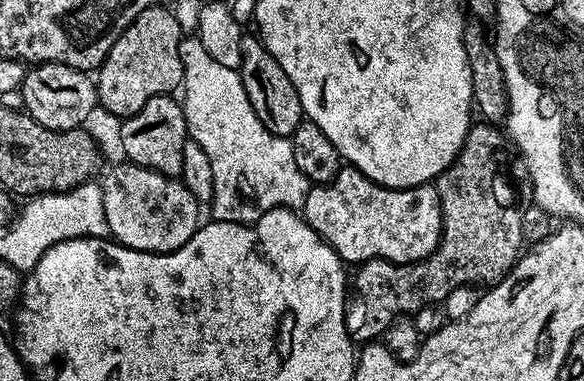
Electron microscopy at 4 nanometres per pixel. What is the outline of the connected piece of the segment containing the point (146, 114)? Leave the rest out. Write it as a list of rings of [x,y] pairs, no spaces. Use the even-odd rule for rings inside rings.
[[[170,95],[148,99],[148,103],[144,103],[144,107],[136,111],[136,115],[125,118],[120,127],[121,149],[125,153],[125,160],[129,164],[169,177],[182,176],[184,143],[187,140],[186,116],[181,104]]]

